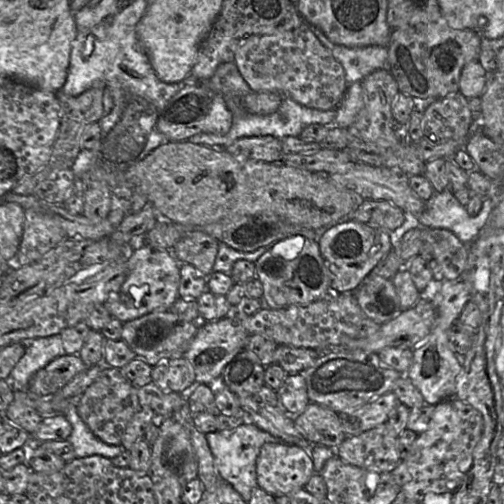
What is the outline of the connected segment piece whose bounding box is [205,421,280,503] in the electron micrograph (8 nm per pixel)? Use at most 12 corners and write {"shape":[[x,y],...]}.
{"shape":[[249,421],[205,436],[219,478],[248,503],[261,447],[280,441]]}

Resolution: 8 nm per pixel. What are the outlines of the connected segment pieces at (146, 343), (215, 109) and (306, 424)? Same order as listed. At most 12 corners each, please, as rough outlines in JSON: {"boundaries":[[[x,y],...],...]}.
{"boundaries":[[[169,310],[123,323],[121,339],[154,367],[184,357],[200,321]],[[185,84],[158,116],[166,141],[225,135],[232,112],[206,84]],[[310,402],[294,425],[314,446],[336,450],[347,437],[339,414]]]}

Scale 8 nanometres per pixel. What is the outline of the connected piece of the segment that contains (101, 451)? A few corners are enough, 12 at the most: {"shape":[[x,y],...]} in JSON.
{"shape":[[77,399],[63,415],[76,458],[112,459],[123,451],[93,434],[78,414]]}

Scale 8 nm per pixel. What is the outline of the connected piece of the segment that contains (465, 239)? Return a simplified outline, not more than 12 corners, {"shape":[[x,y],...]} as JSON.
{"shape":[[446,189],[435,193],[412,221],[473,242],[495,207],[490,195],[471,217]]}

